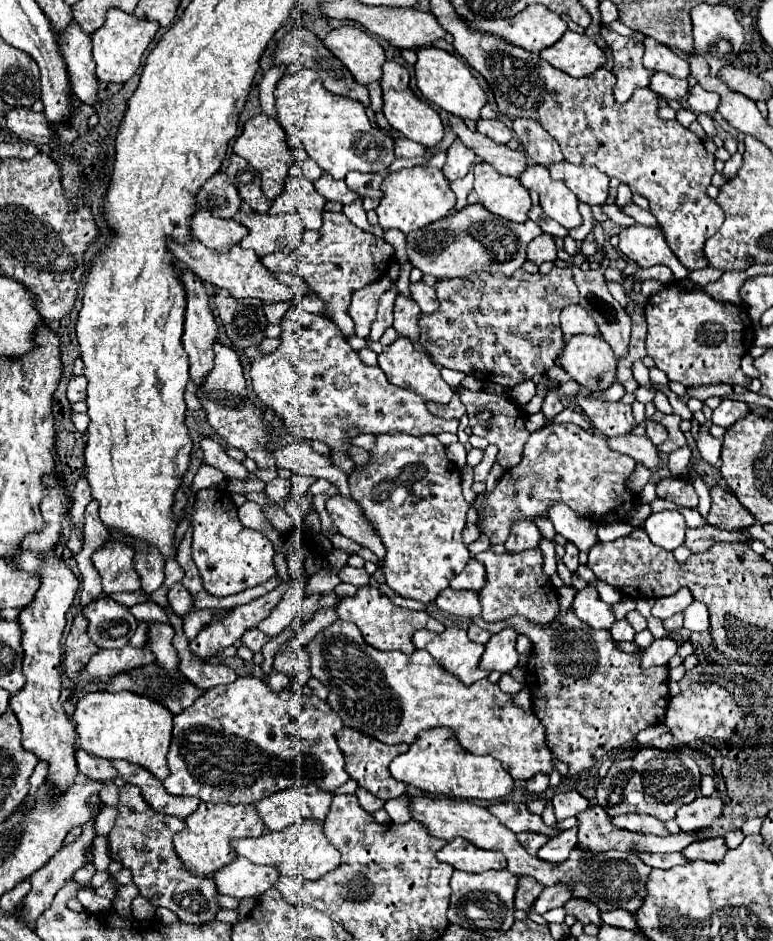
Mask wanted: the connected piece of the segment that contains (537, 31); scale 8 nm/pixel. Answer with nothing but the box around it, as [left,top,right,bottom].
[465,5,567,53]

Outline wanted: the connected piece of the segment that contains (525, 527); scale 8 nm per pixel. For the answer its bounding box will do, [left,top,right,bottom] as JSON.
[505,521,541,553]

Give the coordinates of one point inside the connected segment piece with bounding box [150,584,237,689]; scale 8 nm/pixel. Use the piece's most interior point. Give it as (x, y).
(204, 675)

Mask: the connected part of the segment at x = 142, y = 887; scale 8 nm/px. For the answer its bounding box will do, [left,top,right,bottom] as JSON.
[107,785,219,923]

